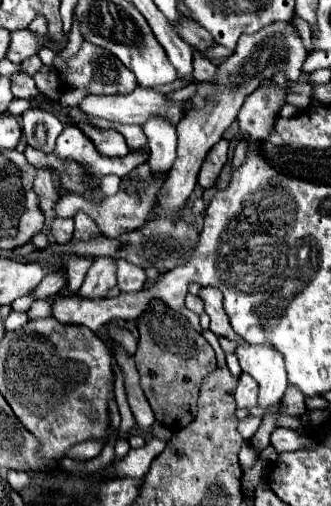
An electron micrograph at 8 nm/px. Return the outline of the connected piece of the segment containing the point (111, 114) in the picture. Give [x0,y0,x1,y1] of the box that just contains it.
[80,87,186,125]

